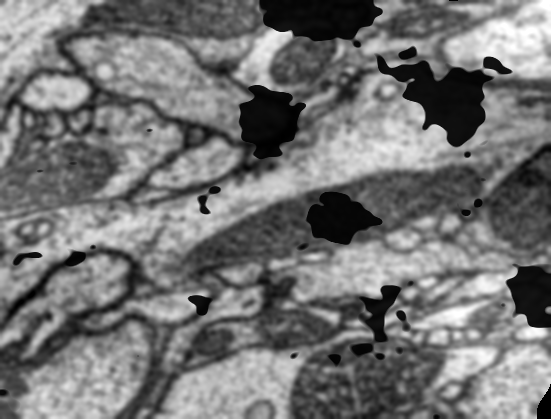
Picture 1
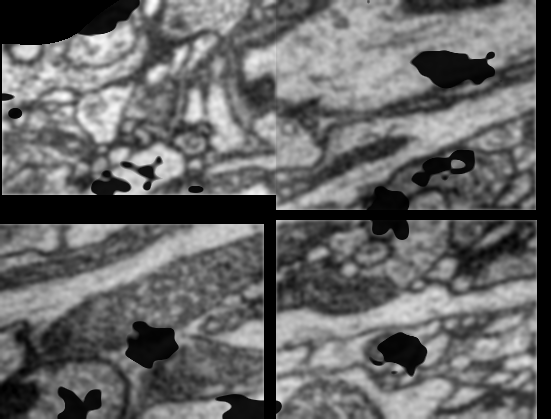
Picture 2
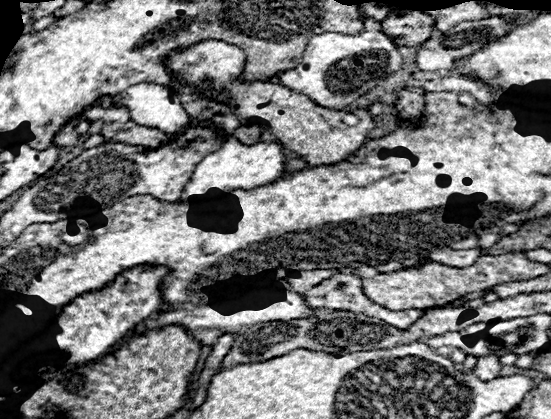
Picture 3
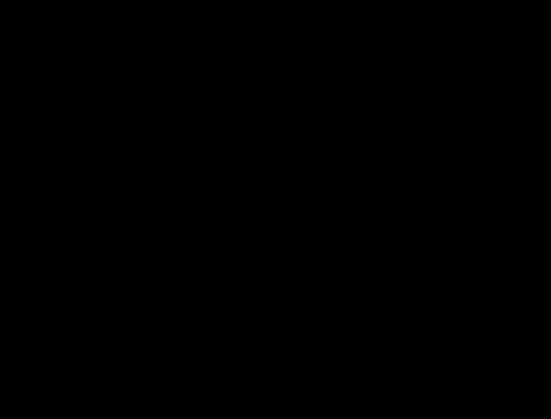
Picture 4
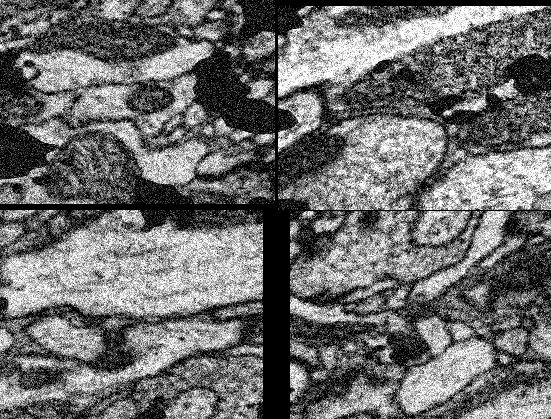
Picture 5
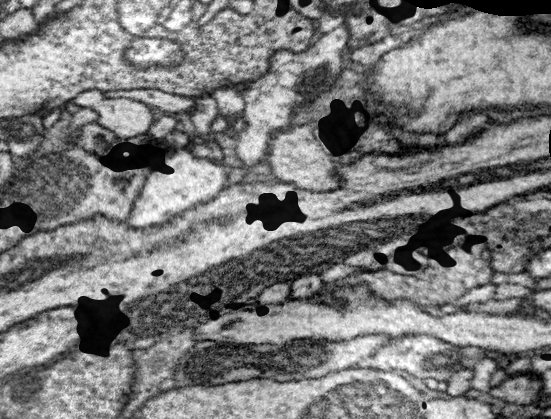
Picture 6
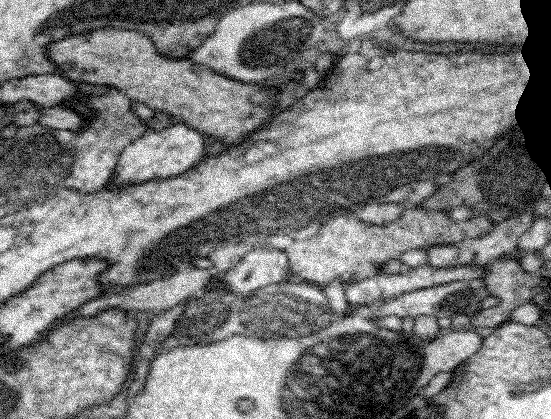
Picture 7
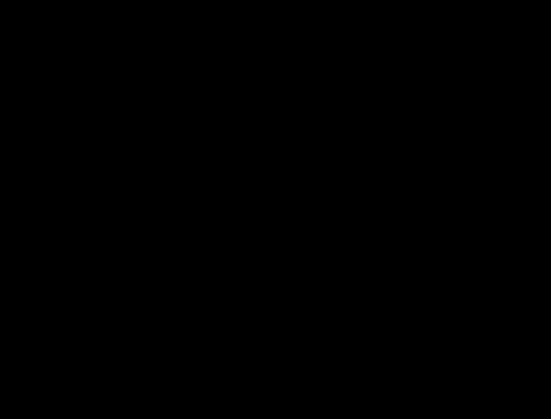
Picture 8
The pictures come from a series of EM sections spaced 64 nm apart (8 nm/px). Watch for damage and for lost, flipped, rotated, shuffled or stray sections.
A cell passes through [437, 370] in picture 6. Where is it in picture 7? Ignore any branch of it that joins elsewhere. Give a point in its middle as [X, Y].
[459, 299]

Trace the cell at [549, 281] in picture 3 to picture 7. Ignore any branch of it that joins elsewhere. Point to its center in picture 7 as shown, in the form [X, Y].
[501, 241]

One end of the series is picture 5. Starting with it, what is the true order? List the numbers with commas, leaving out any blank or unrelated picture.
5, 2, 6, 3, 7, 1

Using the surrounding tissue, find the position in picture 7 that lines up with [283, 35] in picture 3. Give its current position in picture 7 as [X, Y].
[189, 11]

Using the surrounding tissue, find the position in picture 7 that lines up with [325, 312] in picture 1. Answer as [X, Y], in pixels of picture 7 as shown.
[311, 296]

